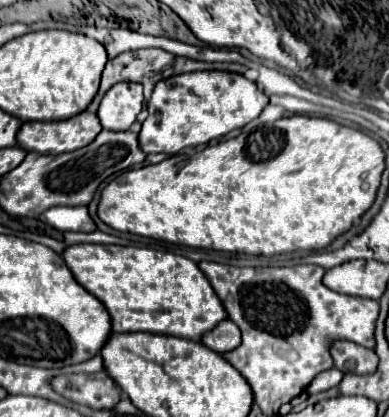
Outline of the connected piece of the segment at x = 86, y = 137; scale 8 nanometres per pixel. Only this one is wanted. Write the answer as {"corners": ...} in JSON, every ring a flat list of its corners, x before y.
{"corners":[[89,111,63,121,29,121,17,131,17,145,25,151,61,155,89,145,101,129,99,117]]}

